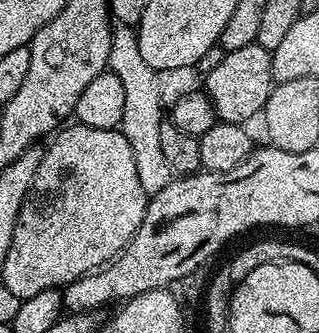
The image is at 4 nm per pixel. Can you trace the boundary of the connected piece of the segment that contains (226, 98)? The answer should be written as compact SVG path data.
M250 43L243 46L241 49L233 49L226 52L221 65L217 65L210 73L205 76L206 95L211 98L211 104L215 110L216 120L225 123L237 123L240 125L246 124L246 119L251 119L260 114L264 105L267 103L268 97L271 96L273 80L271 78L271 52L266 51L260 43Z

